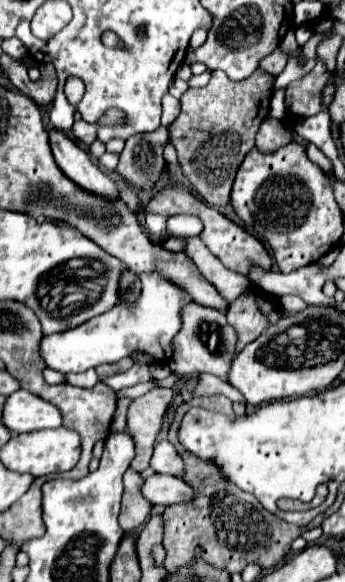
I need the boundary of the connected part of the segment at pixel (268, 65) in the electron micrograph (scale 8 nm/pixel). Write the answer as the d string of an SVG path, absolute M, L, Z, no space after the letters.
M276 49L274 53L270 53L270 55L260 63L260 69L266 71L266 73L270 73L272 77L278 77L278 75L284 71L284 67L286 67L286 63L284 63L284 57L280 55L278 49Z

